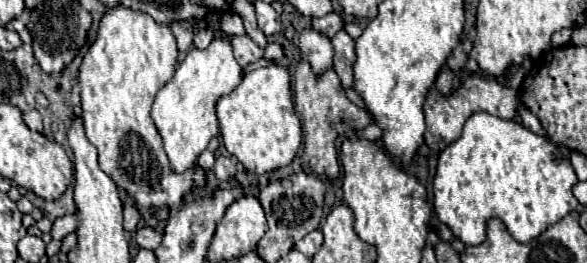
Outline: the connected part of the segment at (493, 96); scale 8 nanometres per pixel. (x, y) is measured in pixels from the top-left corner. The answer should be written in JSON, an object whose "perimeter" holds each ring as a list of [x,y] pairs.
{"perimeter":[[[471,74],[459,90],[455,90],[449,96],[441,96],[435,88],[429,90],[429,98],[425,102],[425,120],[427,120],[427,132],[425,132],[425,144],[433,150],[433,154],[439,154],[443,148],[447,148],[451,142],[455,142],[461,136],[463,124],[467,118],[475,112],[491,112],[493,116],[499,116],[503,120],[515,120],[515,112],[519,106],[517,90],[511,90],[503,84],[499,84],[497,78],[483,78],[477,74]]]}

